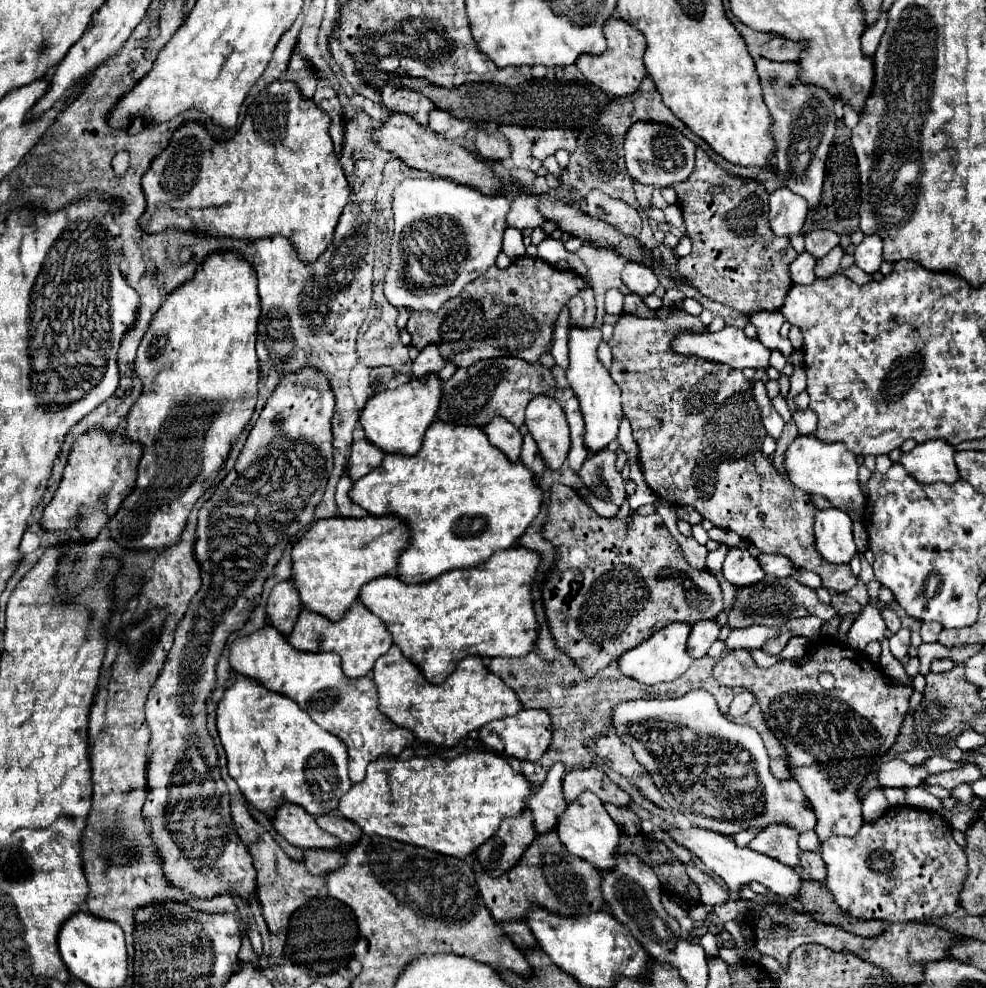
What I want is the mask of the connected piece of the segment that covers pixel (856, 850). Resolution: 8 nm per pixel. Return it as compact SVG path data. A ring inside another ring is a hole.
M911 806L891 808L875 822L865 822L857 836L833 836L821 844L821 856L827 864L825 886L835 896L841 910L853 918L885 920L885 922L919 922L923 918L941 918L959 908L959 892L963 888L967 856L953 840L953 830L937 812L927 812Z

